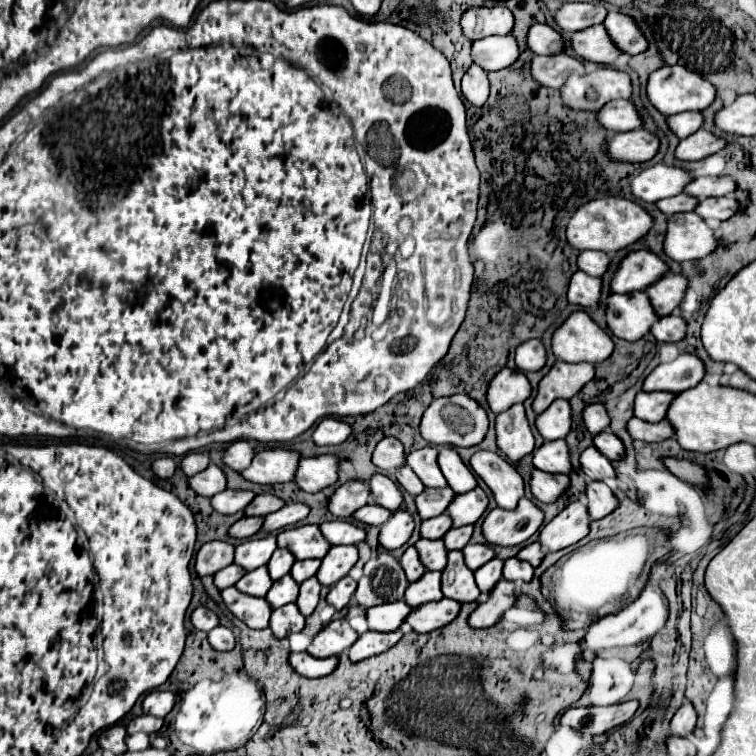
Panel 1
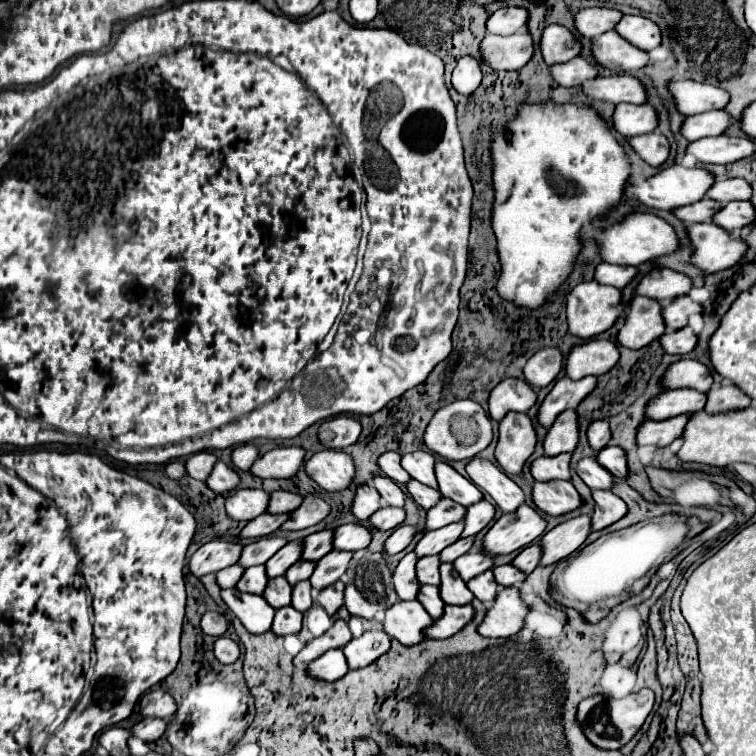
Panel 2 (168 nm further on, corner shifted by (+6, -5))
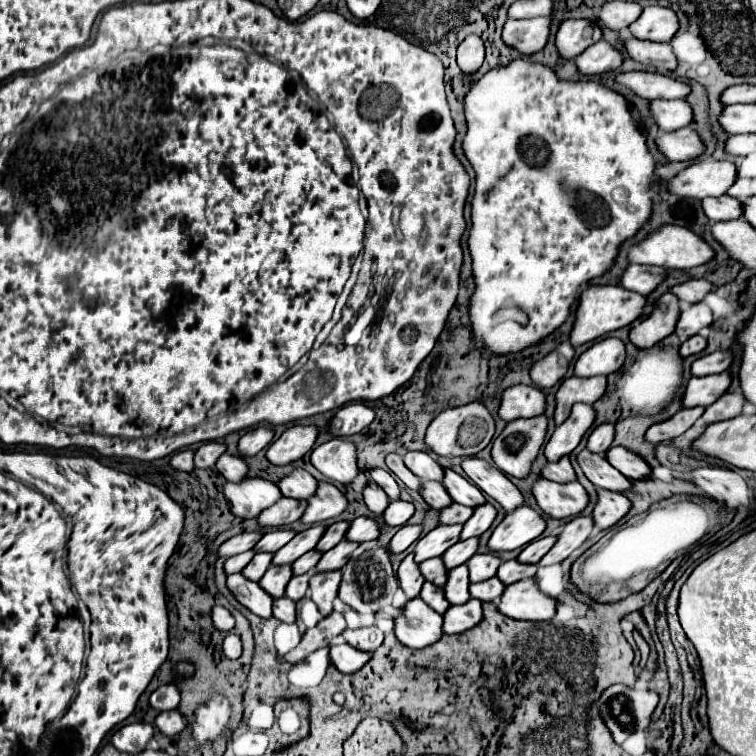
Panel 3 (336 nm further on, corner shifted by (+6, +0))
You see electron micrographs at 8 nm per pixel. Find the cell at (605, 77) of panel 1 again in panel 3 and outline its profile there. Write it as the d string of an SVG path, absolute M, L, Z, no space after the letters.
M632 71L622 73L616 79L620 85L630 87L638 97L644 99L686 99L692 91L688 81L680 81L670 75L648 73L648 71Z

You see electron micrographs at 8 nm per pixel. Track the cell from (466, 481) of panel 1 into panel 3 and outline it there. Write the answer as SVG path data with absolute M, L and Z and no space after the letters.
M446 469L444 471L444 479L442 479L442 485L446 487L446 491L450 493L450 497L460 503L460 505L466 505L466 507L478 507L484 501L484 493L474 485L470 483L468 479L460 477L458 473L454 473L452 469Z

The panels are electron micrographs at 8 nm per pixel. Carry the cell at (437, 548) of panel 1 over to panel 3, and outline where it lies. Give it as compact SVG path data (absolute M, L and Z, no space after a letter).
M440 557L420 563L420 571L426 577L426 581L434 583L436 587L444 587L444 581L448 579L448 569L444 567L444 561Z

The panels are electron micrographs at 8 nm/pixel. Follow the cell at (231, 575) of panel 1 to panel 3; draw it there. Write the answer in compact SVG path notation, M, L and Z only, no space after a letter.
M252 549L246 551L246 553L240 553L240 555L236 555L236 557L230 557L230 559L224 563L226 575L232 575L232 573L242 571L242 569L252 561L252 557L254 557L254 551L252 551Z

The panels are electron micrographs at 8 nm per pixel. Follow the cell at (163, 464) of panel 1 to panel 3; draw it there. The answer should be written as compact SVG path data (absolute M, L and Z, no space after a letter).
M184 449L184 451L178 451L172 455L170 459L170 465L174 469L180 469L180 471L192 471L194 469L194 451L192 449Z

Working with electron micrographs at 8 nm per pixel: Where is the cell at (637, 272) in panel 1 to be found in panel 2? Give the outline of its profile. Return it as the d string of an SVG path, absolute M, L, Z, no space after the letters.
M652 268L638 282L636 294L662 302L662 300L670 300L682 294L688 294L690 288L692 288L692 282L688 276L676 270L670 270L670 268Z

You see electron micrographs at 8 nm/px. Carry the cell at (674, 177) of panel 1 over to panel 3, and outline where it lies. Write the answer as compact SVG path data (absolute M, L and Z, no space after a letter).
M702 159L670 181L670 193L692 199L720 197L736 181L736 165L730 161Z

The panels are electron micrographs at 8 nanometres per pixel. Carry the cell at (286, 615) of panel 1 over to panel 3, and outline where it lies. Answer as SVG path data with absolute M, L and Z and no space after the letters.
M288 597L274 599L272 605L272 615L284 623L294 623L296 621L296 603L290 601Z

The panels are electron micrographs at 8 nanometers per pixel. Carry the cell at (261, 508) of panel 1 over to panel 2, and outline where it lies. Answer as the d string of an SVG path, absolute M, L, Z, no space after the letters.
M272 492L270 494L270 500L268 500L268 508L266 512L268 514L288 514L292 510L296 510L300 506L302 498L298 494L292 494L292 492Z

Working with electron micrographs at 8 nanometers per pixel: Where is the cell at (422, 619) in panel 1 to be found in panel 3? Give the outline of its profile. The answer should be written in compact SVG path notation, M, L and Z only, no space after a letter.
M470 599L464 605L452 605L444 613L444 633L462 633L470 627L476 627L482 621L482 603L478 599Z

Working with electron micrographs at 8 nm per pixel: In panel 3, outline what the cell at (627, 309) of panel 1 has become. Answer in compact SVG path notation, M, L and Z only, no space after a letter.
M666 293L658 299L656 309L652 311L650 317L638 319L634 323L634 329L630 331L630 341L638 349L654 347L658 341L674 333L678 317L680 317L680 303L676 295Z

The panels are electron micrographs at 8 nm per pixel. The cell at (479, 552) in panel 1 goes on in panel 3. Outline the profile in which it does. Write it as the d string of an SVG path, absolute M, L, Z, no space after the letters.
M476 553L472 557L472 561L468 561L468 569L470 569L470 581L478 583L478 581L486 581L490 577L496 575L498 567L500 567L500 557L492 555L492 553Z

